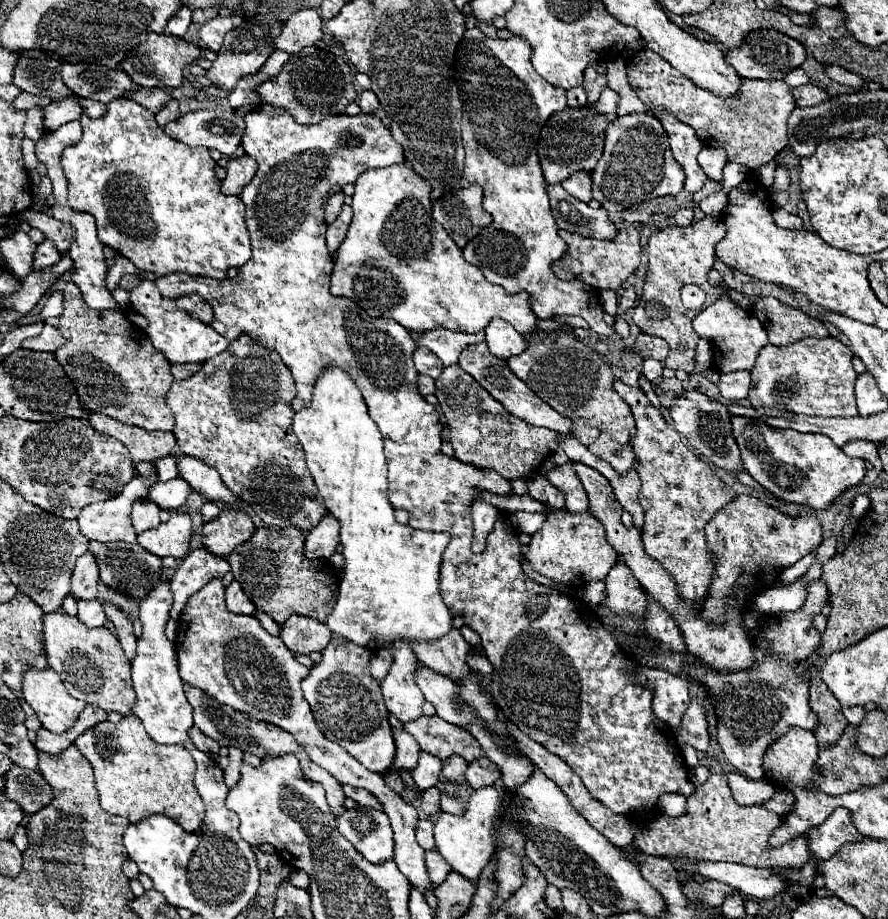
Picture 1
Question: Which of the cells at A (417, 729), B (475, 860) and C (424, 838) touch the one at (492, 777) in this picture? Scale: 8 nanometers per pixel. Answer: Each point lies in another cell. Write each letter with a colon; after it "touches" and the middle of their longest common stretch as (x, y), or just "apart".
A: touches (476, 759)
B: touches (485, 786)
C: apart

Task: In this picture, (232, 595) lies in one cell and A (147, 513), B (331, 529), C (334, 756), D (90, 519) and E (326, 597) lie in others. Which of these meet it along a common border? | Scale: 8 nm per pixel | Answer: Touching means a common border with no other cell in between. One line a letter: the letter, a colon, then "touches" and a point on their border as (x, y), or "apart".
A: apart
B: apart
C: touches (232, 611)
D: apart
E: touches (246, 594)

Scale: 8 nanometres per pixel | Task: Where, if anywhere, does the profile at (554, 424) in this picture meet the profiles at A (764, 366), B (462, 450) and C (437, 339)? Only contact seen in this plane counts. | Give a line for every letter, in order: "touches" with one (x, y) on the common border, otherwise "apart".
A: apart
B: touches (501, 403)
C: touches (468, 346)

